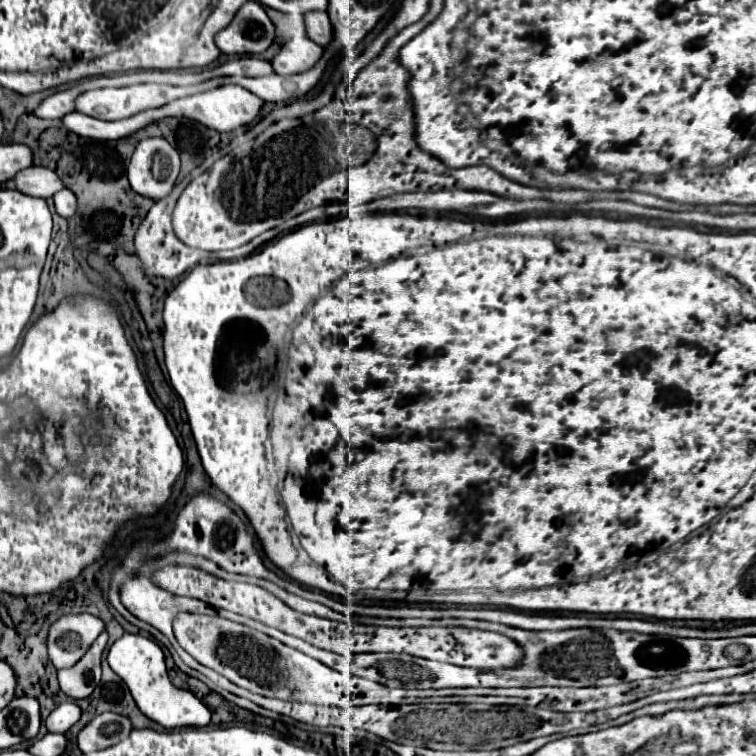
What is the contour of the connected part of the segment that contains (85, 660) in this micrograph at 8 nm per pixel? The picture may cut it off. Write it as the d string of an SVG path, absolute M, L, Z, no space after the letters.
M101 632L99 638L89 646L85 656L71 668L59 670L61 690L71 698L87 698L101 680L101 652L107 644L107 632Z

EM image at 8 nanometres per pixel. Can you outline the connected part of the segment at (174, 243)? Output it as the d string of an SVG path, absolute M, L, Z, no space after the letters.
M179 184L169 196L157 200L157 202L153 204L153 208L147 212L147 216L141 220L139 228L135 230L135 238L133 238L135 254L137 254L139 260L141 260L141 270L143 270L145 276L159 276L159 278L173 280L173 278L181 276L183 272L187 272L187 268L193 268L195 264L199 264L201 258L203 258L203 260L235 260L235 258L241 258L241 256L251 254L257 246L261 246L263 242L269 242L271 238L275 238L275 236L279 236L279 234L283 234L283 232L289 232L289 230L293 230L293 228L297 228L297 226L303 226L303 224L309 224L309 222L315 222L315 220L327 220L327 218L341 216L341 214L345 214L345 210L347 210L347 204L343 204L343 202L333 202L333 204L325 204L325 206L319 206L319 208L311 208L311 210L299 214L297 218L291 218L289 222L283 222L283 224L279 224L277 228L271 228L269 232L259 234L257 238L253 238L251 242L247 242L243 248L235 248L235 250L227 250L227 252L211 252L211 254L209 254L209 252L203 252L203 250L195 250L195 248L185 246L183 242L179 242L179 240L175 238L175 234L173 234L173 230L171 230L171 212L173 212L173 206L175 206L175 202L177 202L177 198L179 198L181 188L183 188L183 184Z

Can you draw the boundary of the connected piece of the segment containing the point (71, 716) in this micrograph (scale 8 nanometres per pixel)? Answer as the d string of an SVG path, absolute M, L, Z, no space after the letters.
M61 702L45 720L45 726L49 732L61 732L65 734L81 716L81 708L75 702Z

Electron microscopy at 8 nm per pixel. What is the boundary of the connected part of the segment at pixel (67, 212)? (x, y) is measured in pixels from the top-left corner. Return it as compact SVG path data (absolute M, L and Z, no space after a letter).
M67 188L59 190L53 196L53 200L55 200L55 210L59 216L71 218L71 214L75 214L75 194L71 194L71 190L67 190Z

